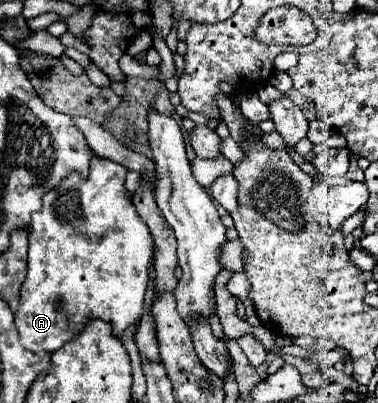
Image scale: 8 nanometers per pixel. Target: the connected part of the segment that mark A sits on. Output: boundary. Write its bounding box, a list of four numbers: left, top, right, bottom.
[16,150,154,352]

